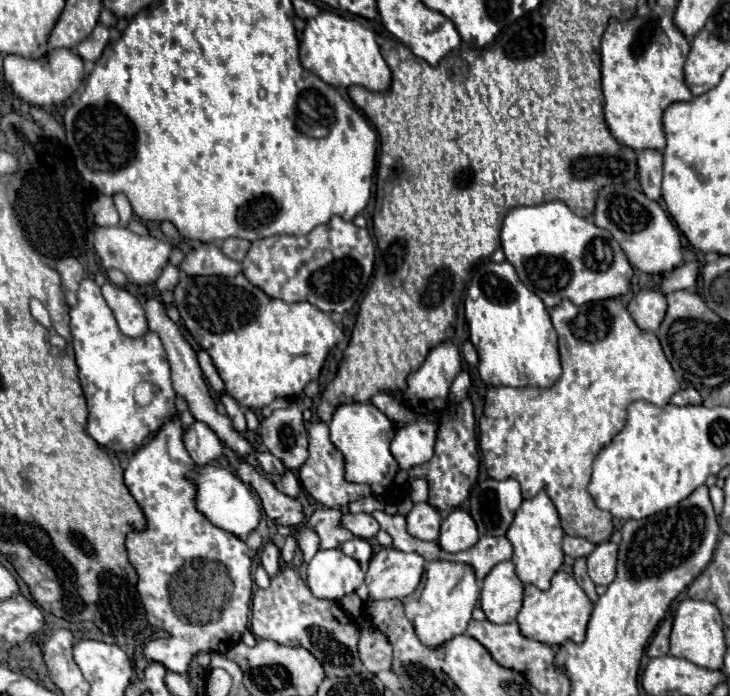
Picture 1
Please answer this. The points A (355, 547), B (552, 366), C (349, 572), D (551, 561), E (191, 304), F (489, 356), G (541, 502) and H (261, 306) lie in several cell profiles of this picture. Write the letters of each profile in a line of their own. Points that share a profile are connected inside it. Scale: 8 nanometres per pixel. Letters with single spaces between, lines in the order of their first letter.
A
B F
C
D G
E H

